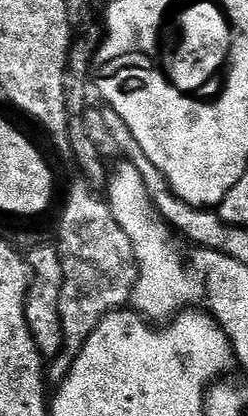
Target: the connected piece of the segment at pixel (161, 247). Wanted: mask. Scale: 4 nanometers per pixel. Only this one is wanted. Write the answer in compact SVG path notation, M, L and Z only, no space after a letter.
M126 161L116 164L117 168L112 168L111 174L107 179L107 202L111 213L115 217L115 221L119 221L119 225L123 229L123 233L127 233L127 237L131 237L131 245L135 249L135 261L137 262L137 280L135 281L135 289L131 300L132 310L142 315L150 321L169 321L174 315L180 315L182 311L192 308L194 305L200 304L203 299L203 283L200 278L181 260L181 255L177 252L177 243L173 240L174 232L163 222L160 213L153 206L152 201L148 197L147 188L143 185L143 178L139 175L139 171L135 169L135 165Z

